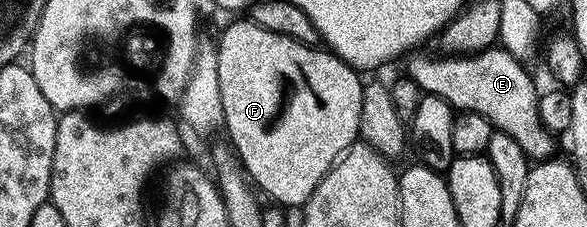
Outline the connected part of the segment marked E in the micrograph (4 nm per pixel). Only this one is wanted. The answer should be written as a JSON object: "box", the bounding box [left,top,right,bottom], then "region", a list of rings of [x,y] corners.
{"box":[404,47,554,163],"region":[[[494,47],[482,53],[437,57],[428,57],[421,52],[425,51],[414,52],[404,62],[404,72],[412,81],[419,83],[422,94],[443,99],[462,113],[483,115],[483,119],[490,121],[496,132],[511,135],[511,139],[523,147],[530,162],[536,163],[554,156],[554,134],[545,129],[539,119],[539,89],[533,86],[528,71],[523,67],[525,65],[508,50]]]}

